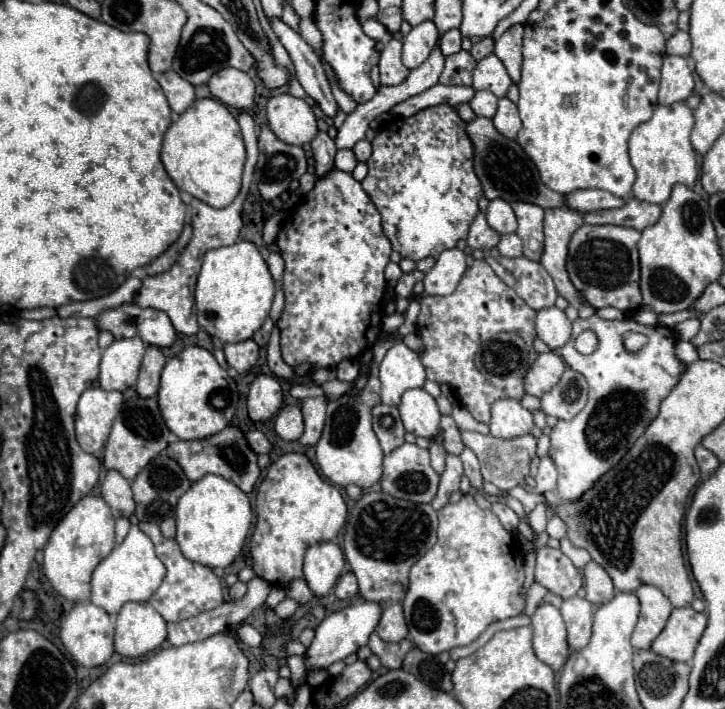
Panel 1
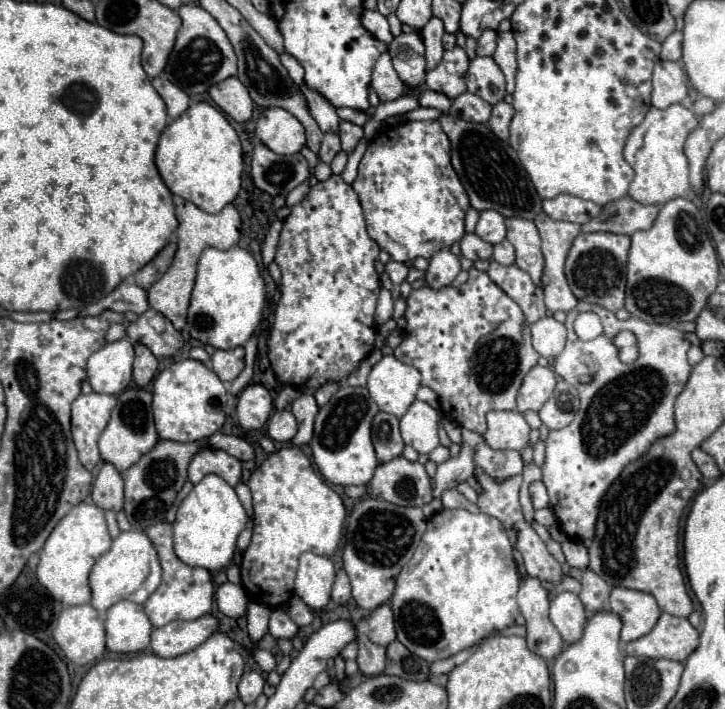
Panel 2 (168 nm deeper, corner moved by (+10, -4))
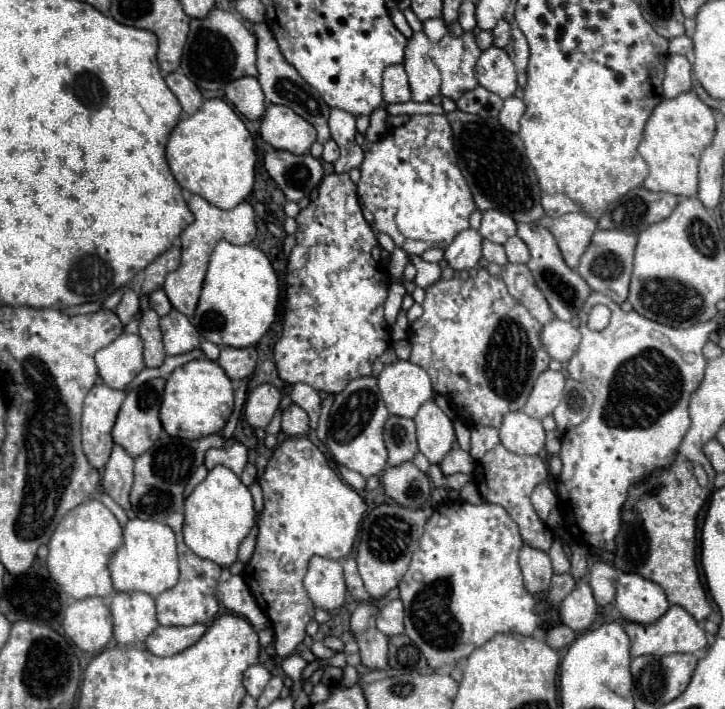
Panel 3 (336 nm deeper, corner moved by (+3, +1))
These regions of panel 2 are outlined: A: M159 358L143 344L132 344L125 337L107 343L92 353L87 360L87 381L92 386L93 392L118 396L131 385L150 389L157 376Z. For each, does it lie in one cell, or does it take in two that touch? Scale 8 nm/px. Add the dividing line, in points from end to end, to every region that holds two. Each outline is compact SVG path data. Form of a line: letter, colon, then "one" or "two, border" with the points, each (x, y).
A: two, border (133, 344), (132, 364), (133, 384)

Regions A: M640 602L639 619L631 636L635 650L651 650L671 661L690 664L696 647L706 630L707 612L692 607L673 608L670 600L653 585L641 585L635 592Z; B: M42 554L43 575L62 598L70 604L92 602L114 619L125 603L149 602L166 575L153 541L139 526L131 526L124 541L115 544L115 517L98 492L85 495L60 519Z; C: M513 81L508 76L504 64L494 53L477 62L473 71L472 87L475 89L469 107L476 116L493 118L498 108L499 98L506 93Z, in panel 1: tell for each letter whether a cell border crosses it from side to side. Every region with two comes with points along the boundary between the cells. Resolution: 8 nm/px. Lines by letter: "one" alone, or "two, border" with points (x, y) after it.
A: two, border (673, 608), (662, 630), (653, 639), (650, 646), (651, 649)
B: two, border (115, 544), (91, 572), (89, 600)
C: two, border (476, 91), (481, 89), (490, 90), (499, 97)

